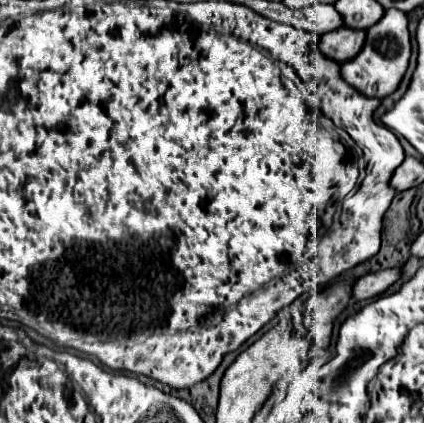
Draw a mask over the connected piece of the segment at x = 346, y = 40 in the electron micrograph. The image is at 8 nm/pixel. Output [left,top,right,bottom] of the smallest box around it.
[321,26,365,62]

